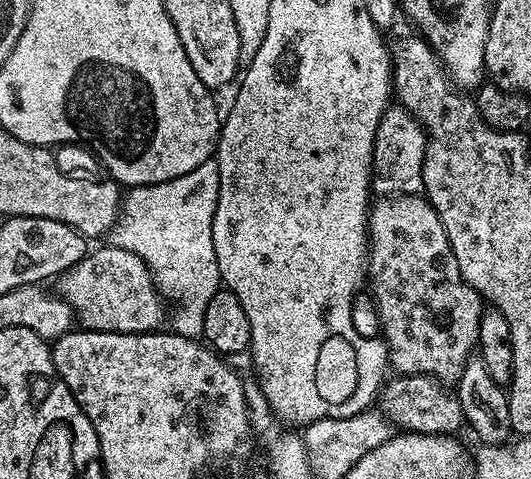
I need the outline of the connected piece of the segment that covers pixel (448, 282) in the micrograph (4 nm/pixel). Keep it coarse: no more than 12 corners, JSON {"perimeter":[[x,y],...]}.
{"perimeter":[[421,195],[367,230],[389,364],[460,382],[483,298]]}

